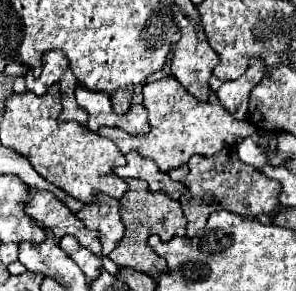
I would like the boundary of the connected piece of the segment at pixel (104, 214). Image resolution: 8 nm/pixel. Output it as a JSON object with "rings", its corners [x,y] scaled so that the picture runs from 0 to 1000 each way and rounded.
{"rings":[[[321,670],[321,691],[280,704],[280,725],[260,732],[294,787],[321,787],[341,801],[348,876],[368,876],[395,828],[416,814],[416,766],[402,746],[402,691],[368,670]]]}

